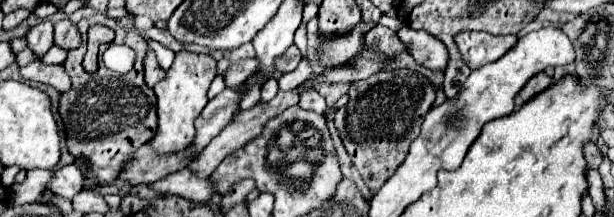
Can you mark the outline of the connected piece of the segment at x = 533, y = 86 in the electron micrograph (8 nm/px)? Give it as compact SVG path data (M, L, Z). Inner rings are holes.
M538 73L536 77L532 77L532 81L528 81L528 85L524 85L524 89L516 95L516 109L520 109L524 103L528 103L532 97L546 91L548 87L552 87L552 79L546 73Z

